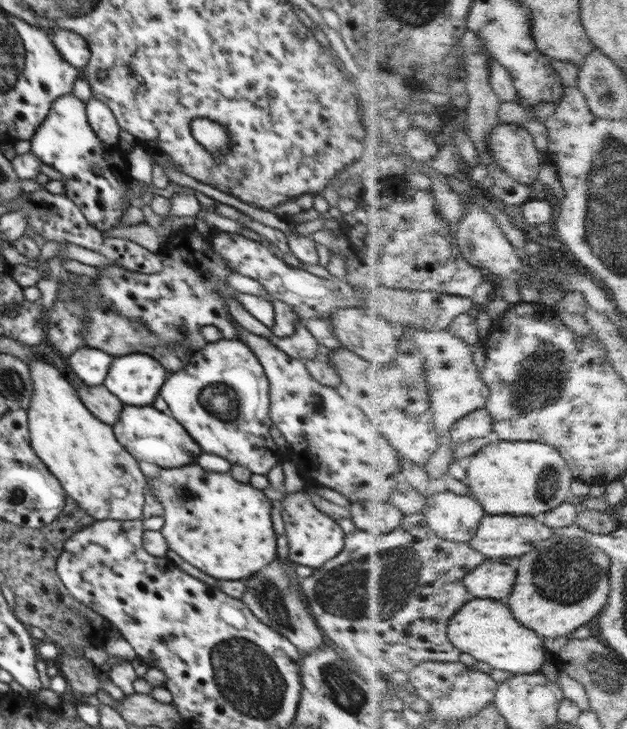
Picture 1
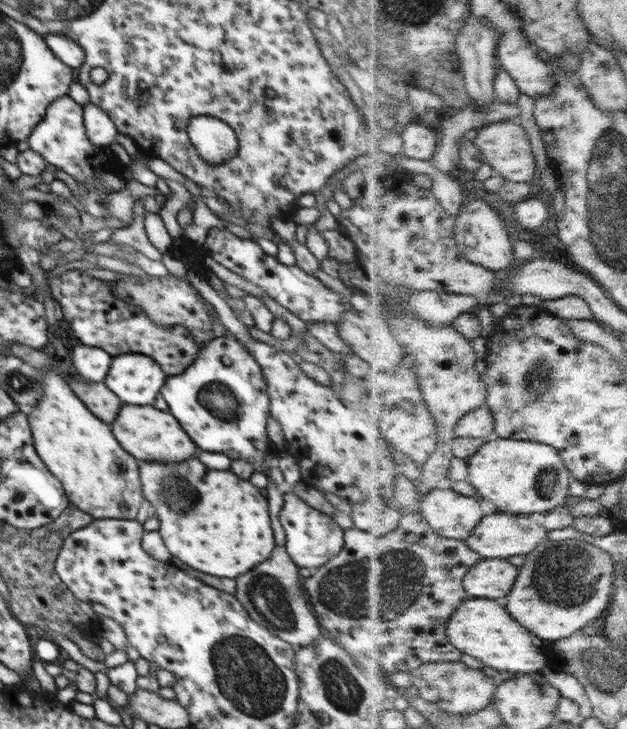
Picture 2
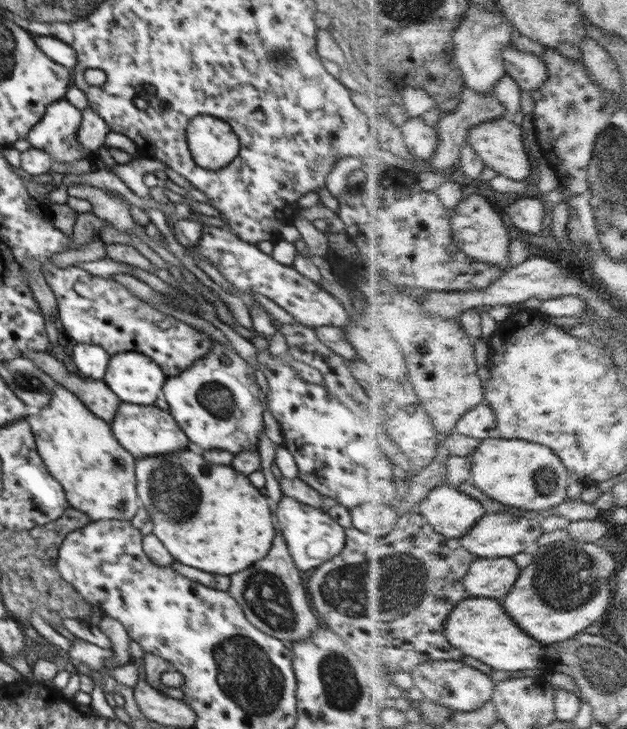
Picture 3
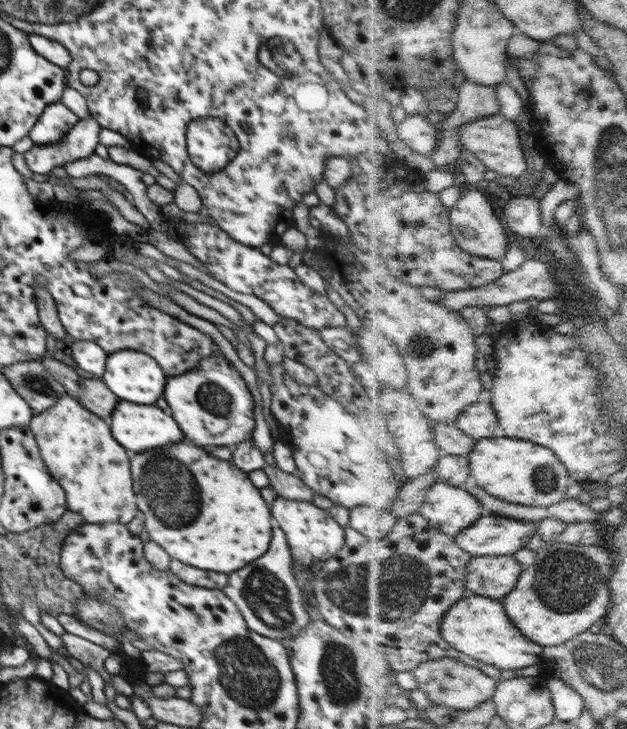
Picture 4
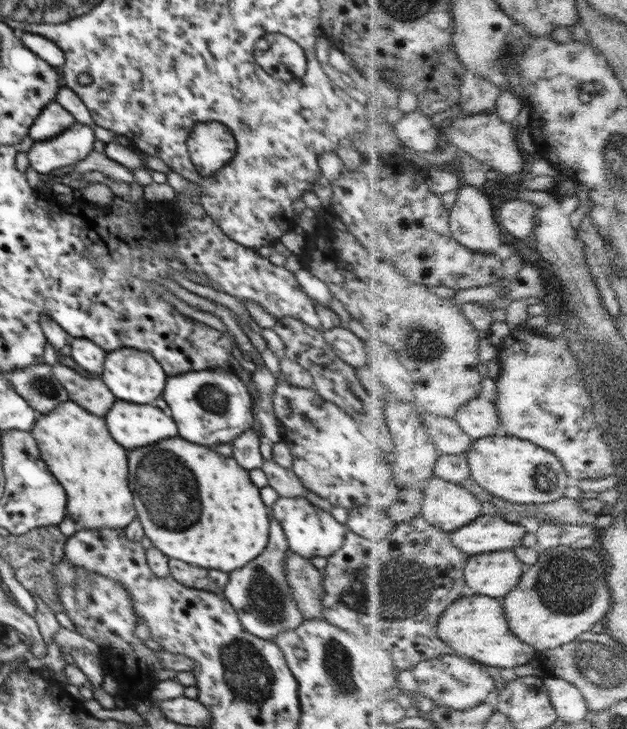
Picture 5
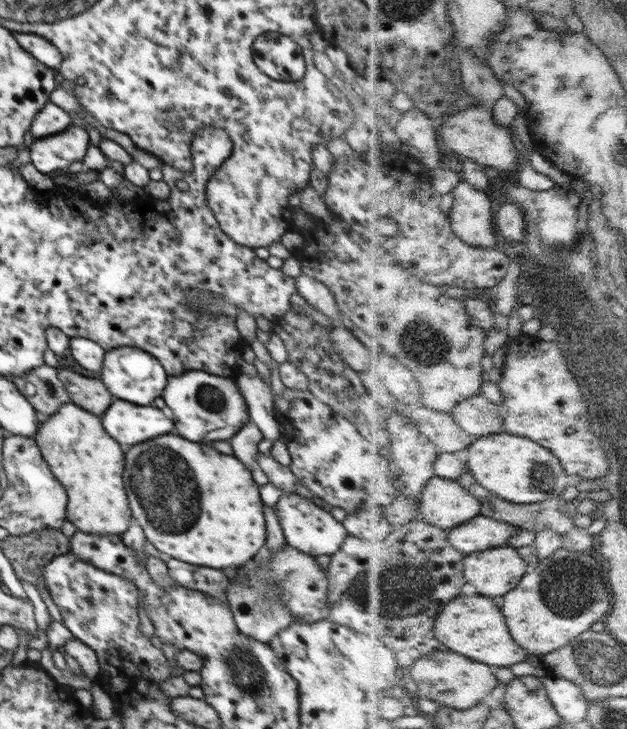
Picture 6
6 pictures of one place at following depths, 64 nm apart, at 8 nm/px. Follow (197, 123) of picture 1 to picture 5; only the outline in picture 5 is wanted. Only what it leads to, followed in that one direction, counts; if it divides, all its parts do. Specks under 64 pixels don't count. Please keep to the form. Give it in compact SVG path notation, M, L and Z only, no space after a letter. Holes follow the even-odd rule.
M220 122L196 124L187 140L188 153L202 178L216 174L236 153L236 140Z

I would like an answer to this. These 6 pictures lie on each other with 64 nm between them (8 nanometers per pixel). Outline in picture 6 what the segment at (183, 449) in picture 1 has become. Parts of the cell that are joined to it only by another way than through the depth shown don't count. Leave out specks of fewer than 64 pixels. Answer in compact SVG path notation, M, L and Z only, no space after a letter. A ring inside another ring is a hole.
M122 400L112 402L102 416L102 424L116 442L128 446L168 434L174 428L174 422L166 418L162 410L152 406L136 406Z

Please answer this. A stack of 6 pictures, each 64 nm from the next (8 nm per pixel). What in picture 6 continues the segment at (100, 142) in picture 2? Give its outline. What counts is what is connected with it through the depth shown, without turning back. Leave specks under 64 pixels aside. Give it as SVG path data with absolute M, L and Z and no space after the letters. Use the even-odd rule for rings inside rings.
M72 124L59 134L36 139L28 149L34 165L40 172L61 173L68 166L81 161L91 146L91 137L86 128Z

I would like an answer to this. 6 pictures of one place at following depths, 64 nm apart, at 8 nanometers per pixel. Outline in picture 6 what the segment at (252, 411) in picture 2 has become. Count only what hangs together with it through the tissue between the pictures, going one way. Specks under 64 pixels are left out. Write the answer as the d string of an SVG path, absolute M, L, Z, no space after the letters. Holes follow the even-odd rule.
M190 370L182 376L168 378L162 400L172 410L174 430L190 442L211 444L218 440L230 440L250 421L248 405L244 402L237 380L210 374L208 371Z

